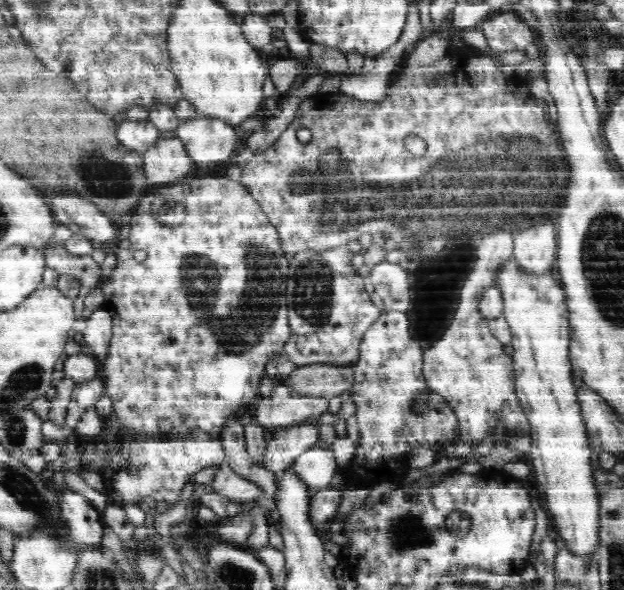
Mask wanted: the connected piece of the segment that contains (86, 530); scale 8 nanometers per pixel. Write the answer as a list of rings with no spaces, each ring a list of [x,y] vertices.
[[[66,488],[62,493],[62,518],[69,521],[68,538],[72,542],[98,545],[104,537],[105,521],[102,514],[76,491]]]

